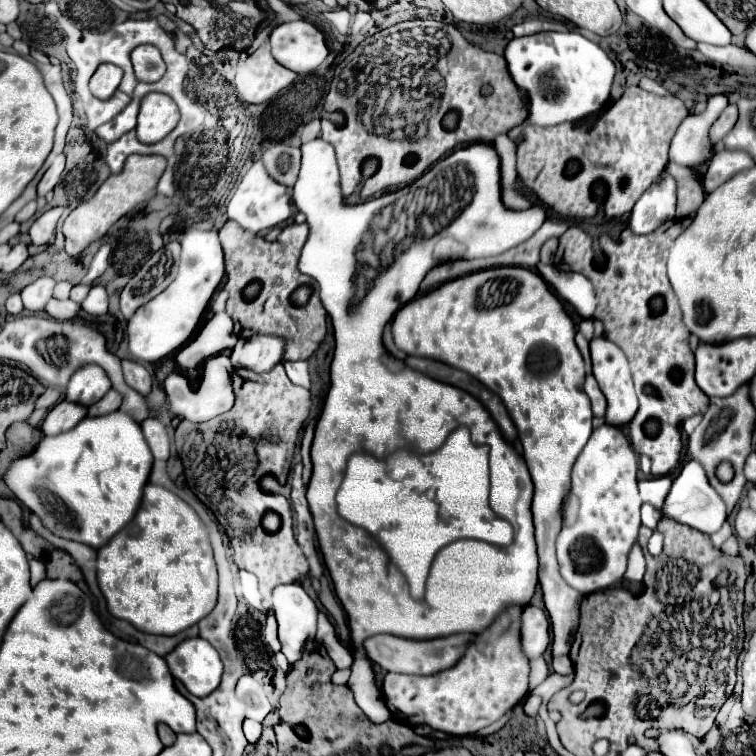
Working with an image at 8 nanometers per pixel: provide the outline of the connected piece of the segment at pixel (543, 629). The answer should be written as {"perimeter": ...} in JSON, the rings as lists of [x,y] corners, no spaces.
{"perimeter":[[[527,605],[521,613],[521,647],[527,659],[537,659],[549,645],[549,619],[539,607]]]}

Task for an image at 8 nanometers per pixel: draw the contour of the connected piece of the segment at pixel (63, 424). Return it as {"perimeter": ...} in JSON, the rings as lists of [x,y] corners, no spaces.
{"perimeter":[[[67,399],[59,401],[55,407],[49,409],[41,431],[45,435],[57,435],[63,431],[69,431],[71,427],[75,427],[75,423],[79,423],[83,417],[87,415],[87,407],[79,405],[79,403],[71,403]]]}

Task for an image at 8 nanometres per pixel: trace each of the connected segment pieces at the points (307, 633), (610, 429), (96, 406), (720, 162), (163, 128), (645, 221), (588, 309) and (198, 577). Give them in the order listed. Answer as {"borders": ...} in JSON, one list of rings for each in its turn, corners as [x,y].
{"borders":[[[[299,583],[279,585],[273,591],[273,613],[279,623],[281,651],[295,663],[309,639],[315,639],[317,605]]],[[[613,425],[595,429],[573,465],[571,491],[563,503],[563,529],[557,537],[557,559],[561,577],[583,595],[611,587],[625,573],[627,553],[641,525],[637,467],[635,451]]],[[[109,389],[103,399],[99,399],[97,403],[93,403],[89,407],[89,415],[91,417],[97,417],[97,415],[107,415],[107,413],[113,413],[121,407],[121,393],[115,391],[115,389]]],[[[723,149],[723,151],[715,153],[711,157],[711,161],[709,161],[709,167],[707,167],[705,175],[703,175],[703,189],[705,189],[705,193],[715,191],[721,183],[731,179],[735,173],[739,173],[743,169],[751,169],[753,165],[755,165],[755,161],[745,151]]],[[[147,93],[141,101],[137,117],[137,139],[143,143],[157,143],[167,137],[179,121],[175,101],[165,93]]],[[[663,171],[659,179],[635,203],[629,217],[629,227],[633,229],[633,233],[639,235],[651,233],[667,219],[675,219],[675,207],[677,207],[677,183],[675,177]]],[[[539,262],[538,273],[563,297],[569,301],[581,317],[593,317],[595,313],[595,287],[589,279],[575,271],[561,271],[553,264]]],[[[147,483],[131,523],[99,549],[97,581],[113,617],[129,621],[143,633],[175,635],[209,615],[217,603],[217,567],[209,531],[183,499]]]]}

